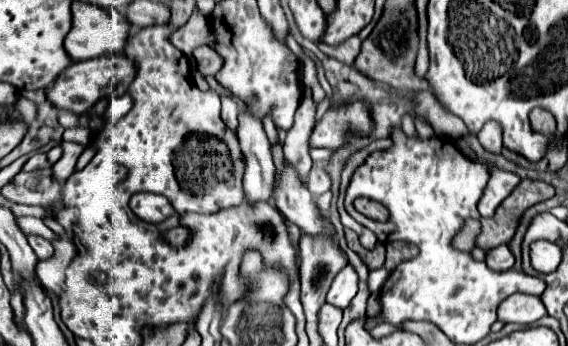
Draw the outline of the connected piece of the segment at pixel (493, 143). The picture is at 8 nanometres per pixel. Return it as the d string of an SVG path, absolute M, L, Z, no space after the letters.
M488 122L478 132L478 140L480 140L484 150L488 150L492 154L502 154L502 130L496 122Z

